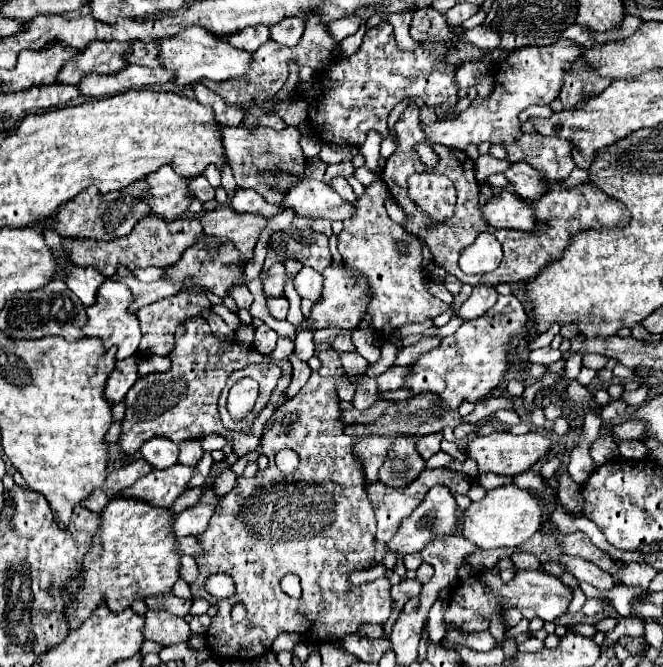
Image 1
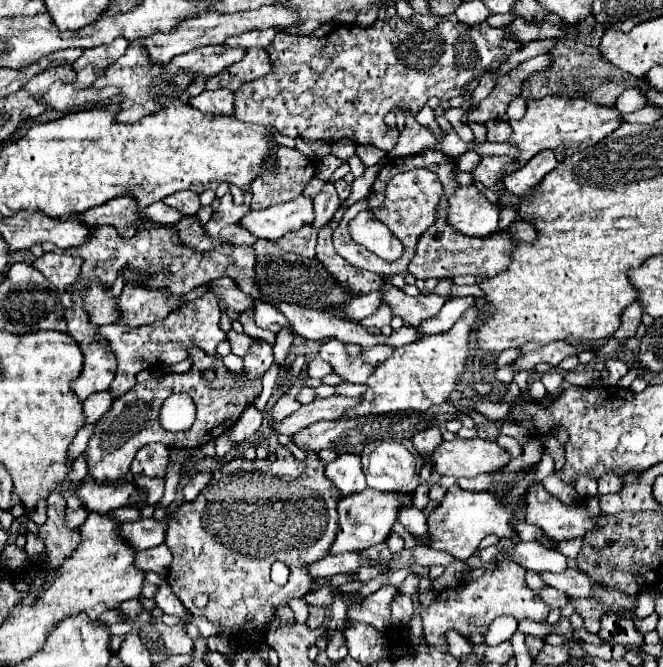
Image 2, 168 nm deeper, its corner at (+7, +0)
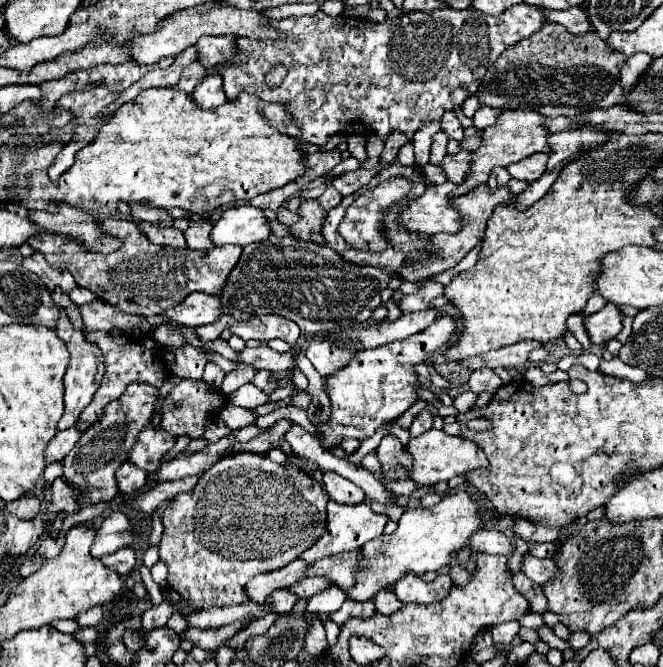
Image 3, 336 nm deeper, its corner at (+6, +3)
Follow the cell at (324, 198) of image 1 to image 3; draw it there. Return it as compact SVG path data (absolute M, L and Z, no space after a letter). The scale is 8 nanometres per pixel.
M254 206L228 208L220 216L220 220L214 222L214 228L210 232L210 240L214 246L224 246L224 244L246 246L252 242L266 240L266 236L270 236L266 216L262 210Z

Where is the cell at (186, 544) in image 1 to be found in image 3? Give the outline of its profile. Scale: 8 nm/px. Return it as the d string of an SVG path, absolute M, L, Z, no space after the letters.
M122 548L110 556L102 556L100 560L102 564L114 566L114 570L118 570L120 576L126 576L134 570L134 550L132 548Z

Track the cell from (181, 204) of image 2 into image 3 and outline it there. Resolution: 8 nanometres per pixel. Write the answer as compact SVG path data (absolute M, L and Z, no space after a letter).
M130 204L130 216L134 220L142 220L142 222L150 222L154 226L172 226L172 218L166 214L166 210L162 208L152 208L148 204Z

